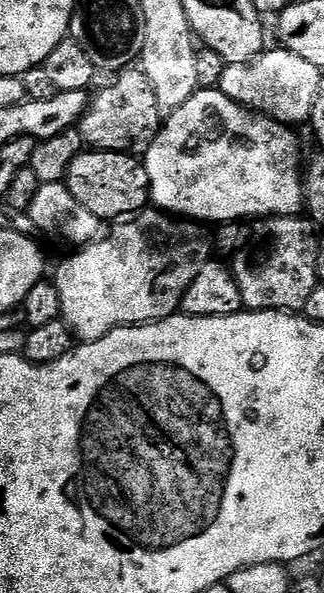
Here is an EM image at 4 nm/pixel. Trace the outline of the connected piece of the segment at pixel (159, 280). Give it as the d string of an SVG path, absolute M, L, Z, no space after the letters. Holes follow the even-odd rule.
M147 211L134 220L127 219L116 224L106 237L72 252L75 254L65 258L60 263L59 270L53 274L57 295L61 295L61 320L70 327L72 334L80 342L86 343L101 339L114 329L163 321L172 316L182 306L183 293L189 283L197 279L197 271L201 271L201 267L212 256L213 245L209 233L203 229L206 228L202 224L190 219L172 219L159 211ZM147 237L153 239L159 257L149 257Z

